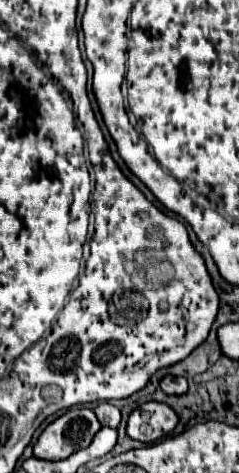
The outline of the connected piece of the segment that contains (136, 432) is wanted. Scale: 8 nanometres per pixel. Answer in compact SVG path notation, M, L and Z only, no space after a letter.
M145 402L129 414L127 434L139 442L155 442L167 436L177 426L177 422L177 414L167 404Z

